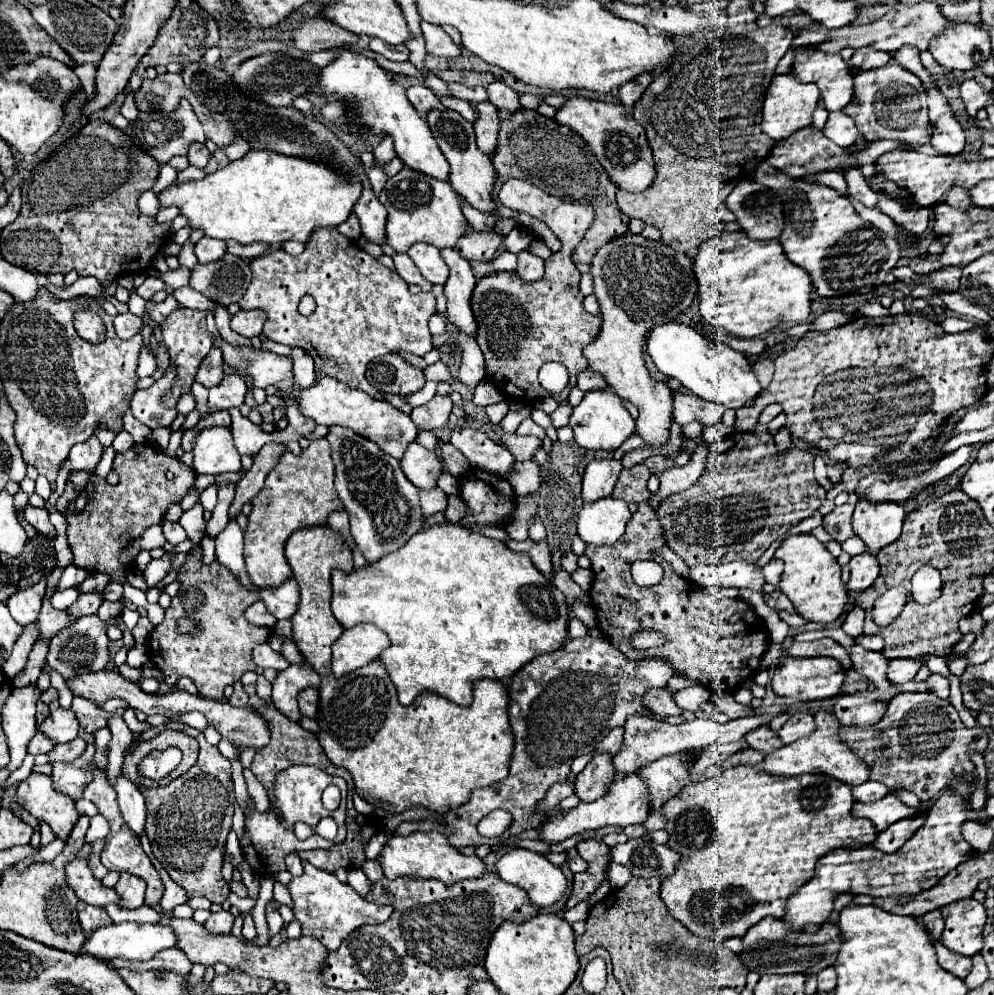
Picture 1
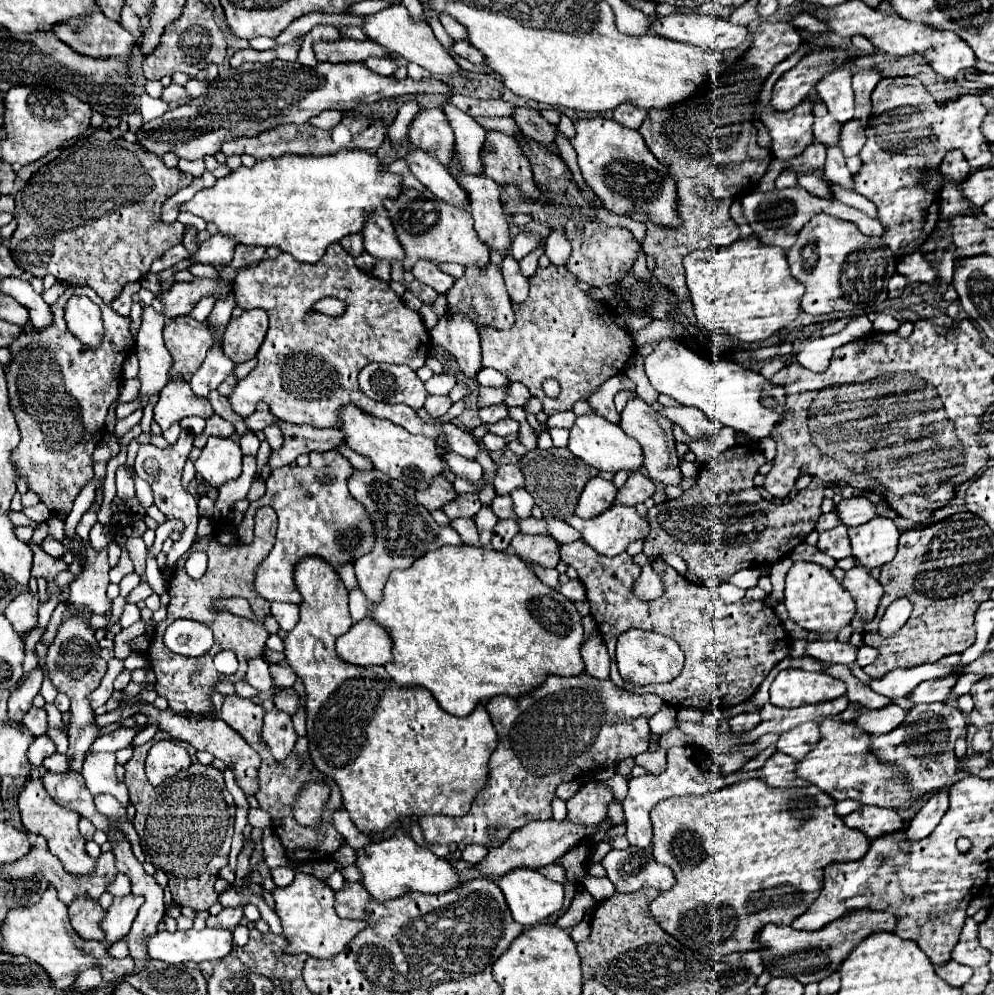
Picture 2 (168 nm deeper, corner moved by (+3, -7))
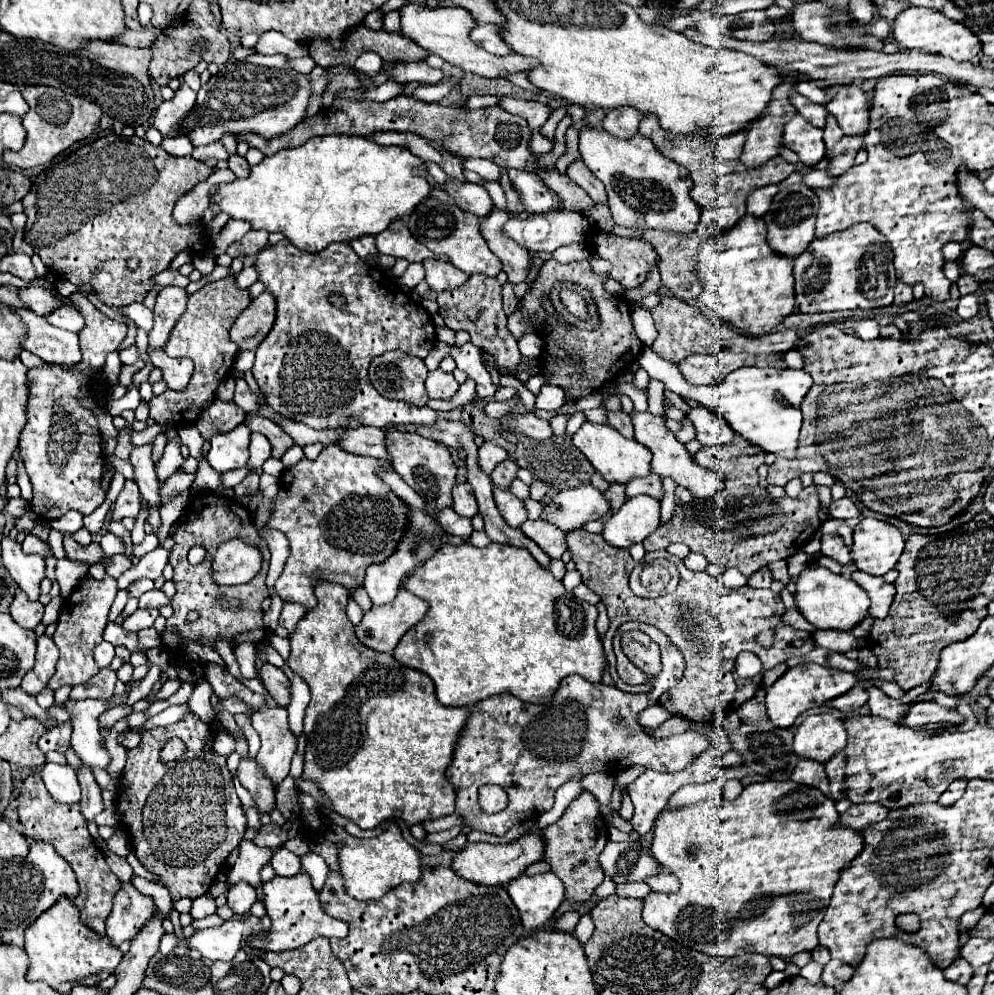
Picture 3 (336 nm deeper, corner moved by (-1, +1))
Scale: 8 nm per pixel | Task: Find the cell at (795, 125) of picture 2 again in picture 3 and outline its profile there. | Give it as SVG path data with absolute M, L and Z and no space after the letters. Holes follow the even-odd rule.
M796 113L786 123L782 139L786 147L798 153L804 165L816 165L826 155L824 141L822 141L822 129L810 125L800 113Z

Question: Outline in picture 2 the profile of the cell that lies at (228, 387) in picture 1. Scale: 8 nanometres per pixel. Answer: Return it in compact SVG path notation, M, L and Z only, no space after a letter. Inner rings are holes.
M340 243L330 245L330 249L324 253L322 261L318 261L314 265L302 265L300 261L296 261L294 257L290 257L286 253L280 253L274 259L266 257L266 259L258 261L256 265L240 269L234 283L236 283L238 307L242 307L244 311L260 307L270 317L270 329L266 333L264 345L260 347L260 351L256 355L258 365L250 371L250 375L246 379L242 379L236 385L234 393L230 395L232 409L238 415L248 417L254 411L258 401L266 401L270 405L272 415L280 421L288 421L292 425L312 425L312 427L328 429L328 427L338 427L340 425L340 417L338 417L340 409L344 405L352 403L368 415L374 415L374 417L380 417L380 419L390 419L392 423L404 427L412 435L424 435L424 437L430 437L434 441L444 437L450 451L454 451L454 453L458 453L466 459L476 457L480 445L474 441L474 437L468 431L462 431L452 423L422 421L416 415L416 411L406 407L406 405L378 403L378 401L372 401L370 397L366 397L360 391L356 377L358 377L358 373L362 371L364 365L368 365L372 361L388 361L388 363L410 365L410 369L416 371L428 359L428 355L432 351L432 341L430 341L428 329L424 327L420 315L416 311L412 311L410 307L406 307L402 303L402 299L390 289L388 283L376 279L370 273L360 271L354 265L354 257L350 257L340 247ZM322 297L336 297L336 299L344 301L346 303L346 313L342 317L328 317L328 315L316 313L314 303Z

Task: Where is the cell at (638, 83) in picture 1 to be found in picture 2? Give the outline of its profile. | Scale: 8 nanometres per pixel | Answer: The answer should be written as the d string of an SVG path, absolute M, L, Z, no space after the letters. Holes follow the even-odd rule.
M624 103L618 109L614 109L614 121L628 127L628 129L638 129L644 119L646 119L646 111L638 109L630 103Z

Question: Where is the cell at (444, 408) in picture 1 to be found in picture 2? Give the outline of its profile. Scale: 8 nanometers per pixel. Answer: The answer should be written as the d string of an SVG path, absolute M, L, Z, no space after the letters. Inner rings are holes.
M428 395L426 397L426 403L424 403L424 409L434 419L438 419L438 417L442 417L450 409L450 405L452 405L452 401L450 401L448 395Z

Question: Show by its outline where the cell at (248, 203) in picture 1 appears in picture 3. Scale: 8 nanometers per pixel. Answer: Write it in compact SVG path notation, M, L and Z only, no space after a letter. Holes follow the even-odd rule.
M314 137L300 147L282 149L272 157L264 157L258 165L250 167L246 179L220 185L216 193L212 193L212 201L232 219L250 221L252 229L282 233L300 251L318 253L336 241L378 235L390 221L412 213L430 191L430 183L424 177L416 177L412 167L424 167L424 163L404 147L382 147L362 137Z

